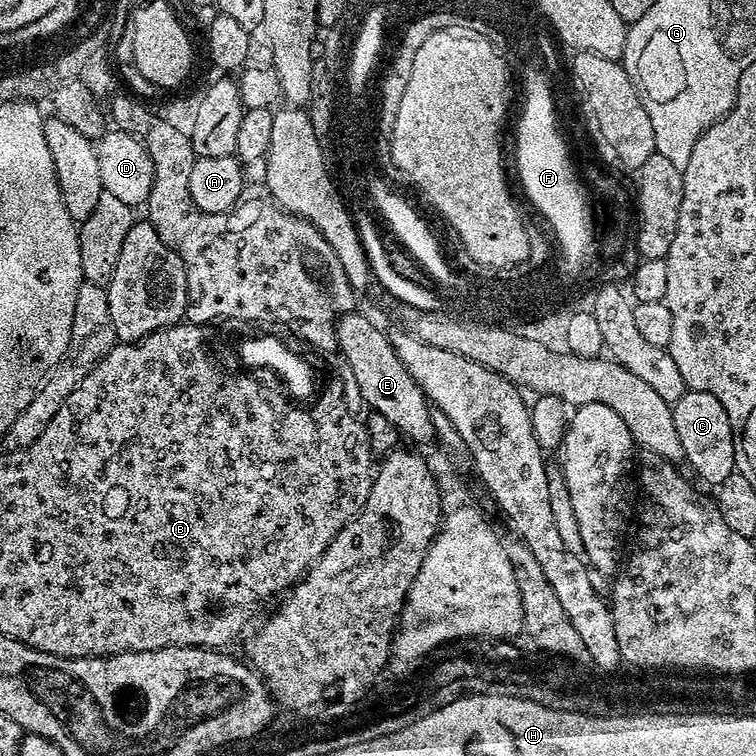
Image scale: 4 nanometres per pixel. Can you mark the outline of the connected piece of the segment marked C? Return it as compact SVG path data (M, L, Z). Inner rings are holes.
M689 390L672 405L672 413L674 430L678 430L678 442L682 442L686 464L696 471L698 479L705 480L709 486L726 482L726 478L736 471L736 459L734 434L730 430L730 418L726 418L726 410L722 410L722 402L718 402L714 394Z

